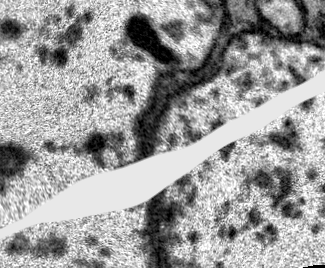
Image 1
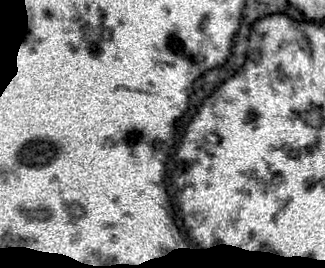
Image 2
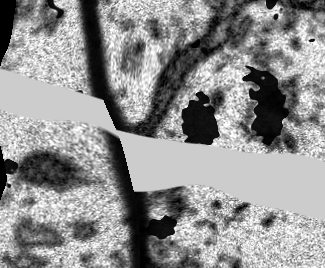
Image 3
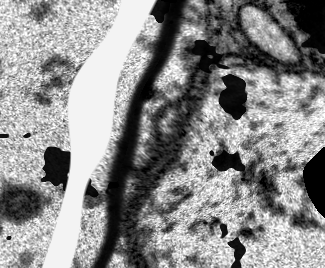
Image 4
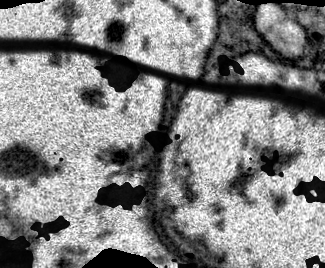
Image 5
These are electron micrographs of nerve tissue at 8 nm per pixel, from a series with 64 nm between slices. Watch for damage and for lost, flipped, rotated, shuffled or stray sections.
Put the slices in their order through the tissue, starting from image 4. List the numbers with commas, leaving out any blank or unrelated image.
4, 1, 2, 3, 5

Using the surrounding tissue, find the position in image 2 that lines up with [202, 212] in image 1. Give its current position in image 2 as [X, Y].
[220, 166]

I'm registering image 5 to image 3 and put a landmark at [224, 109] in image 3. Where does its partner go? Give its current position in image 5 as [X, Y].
[232, 114]

